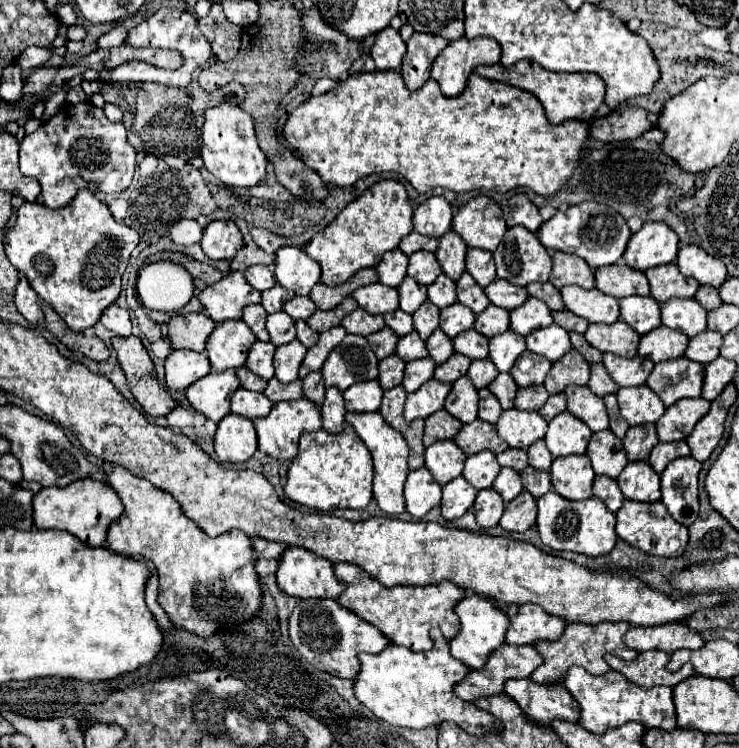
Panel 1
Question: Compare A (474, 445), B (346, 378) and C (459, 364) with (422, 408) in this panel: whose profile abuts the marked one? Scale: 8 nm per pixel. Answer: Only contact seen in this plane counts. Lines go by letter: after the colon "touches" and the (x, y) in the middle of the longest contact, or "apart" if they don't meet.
A: apart
B: apart
C: touches (442, 381)

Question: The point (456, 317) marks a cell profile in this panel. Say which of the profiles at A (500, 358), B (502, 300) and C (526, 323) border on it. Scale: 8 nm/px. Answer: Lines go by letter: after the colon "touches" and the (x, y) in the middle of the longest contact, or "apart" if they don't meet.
A: apart
B: apart
C: apart

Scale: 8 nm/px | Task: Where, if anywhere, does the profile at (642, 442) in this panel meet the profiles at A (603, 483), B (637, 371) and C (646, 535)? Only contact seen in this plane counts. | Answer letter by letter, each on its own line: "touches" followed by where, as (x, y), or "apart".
A: apart
B: apart
C: apart

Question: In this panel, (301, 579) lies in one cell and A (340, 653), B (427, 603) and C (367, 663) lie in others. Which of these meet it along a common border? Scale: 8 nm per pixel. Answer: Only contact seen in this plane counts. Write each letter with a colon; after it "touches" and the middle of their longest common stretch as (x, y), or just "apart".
A: touches (317, 597)
B: touches (338, 580)
C: apart

